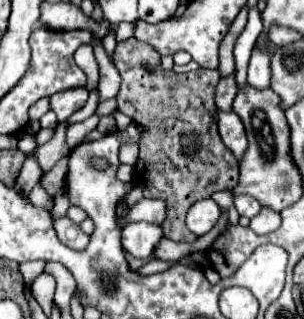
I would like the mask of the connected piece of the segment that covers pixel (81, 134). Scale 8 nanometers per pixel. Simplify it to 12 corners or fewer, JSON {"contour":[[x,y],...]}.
{"contour":[[93,114],[70,125],[66,142],[73,149],[97,128],[100,117]]}

